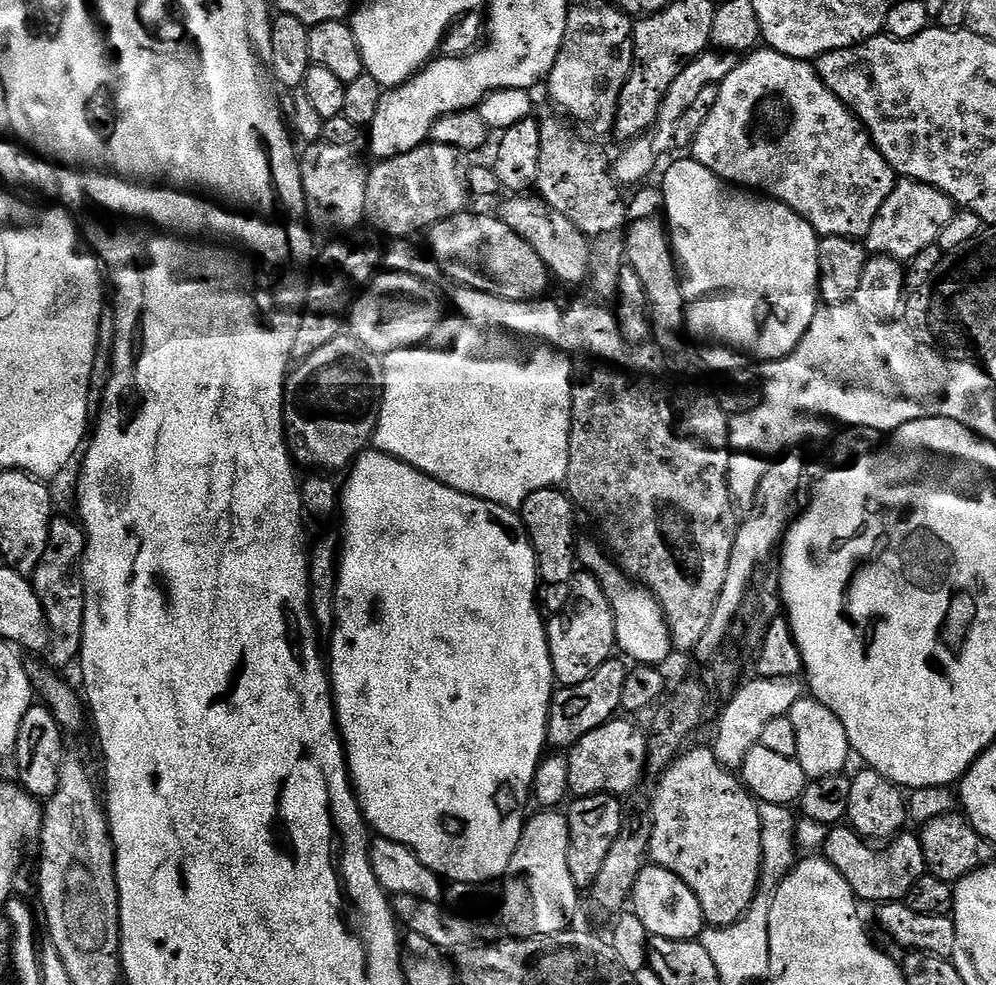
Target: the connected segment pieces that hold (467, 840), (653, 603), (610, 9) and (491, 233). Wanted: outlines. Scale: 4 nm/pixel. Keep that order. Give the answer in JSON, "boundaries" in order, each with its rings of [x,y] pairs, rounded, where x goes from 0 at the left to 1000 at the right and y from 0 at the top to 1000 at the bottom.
{"boundaries":[[[[366,458],[357,464],[349,481],[349,488],[343,491],[345,548],[339,565],[337,634],[331,645],[331,693],[337,717],[337,738],[345,752],[353,799],[361,813],[361,823],[379,850],[398,853],[413,861],[428,880],[447,894],[459,893],[447,903],[447,917],[457,920],[470,933],[488,932],[497,927],[498,920],[494,918],[495,904],[484,897],[489,893],[501,894],[512,879],[512,871],[516,871],[516,863],[520,863],[536,786],[550,755],[550,722],[554,716],[556,687],[548,629],[545,624],[538,625],[538,559],[530,551],[529,543],[524,542],[523,525],[515,519],[479,504],[464,502],[386,459]]],[[[583,549],[579,555],[581,574],[593,582],[605,597],[617,625],[617,648],[621,663],[643,676],[660,677],[676,665],[675,642],[663,609],[650,596],[628,584],[599,550]]],[[[614,2],[575,3],[570,9],[568,35],[550,76],[548,90],[554,96],[555,104],[563,110],[559,111],[587,135],[595,134],[590,135],[595,139],[606,138],[609,134],[611,137],[618,129],[624,87],[629,87],[637,63],[636,27],[636,17]]],[[[465,213],[457,219],[440,224],[429,232],[433,263],[466,292],[490,296],[509,305],[536,305],[547,299],[552,285],[550,271],[540,262],[536,250],[522,242],[502,223],[501,218],[485,219],[482,215]]]]}

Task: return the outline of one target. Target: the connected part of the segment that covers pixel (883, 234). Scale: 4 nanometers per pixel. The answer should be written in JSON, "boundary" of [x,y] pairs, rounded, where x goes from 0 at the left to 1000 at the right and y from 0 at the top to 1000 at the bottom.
{"boundary":[[[901,182],[898,193],[890,205],[886,205],[886,213],[882,213],[882,221],[878,221],[878,229],[873,229],[869,241],[872,257],[881,260],[897,260],[899,264],[914,266],[930,250],[943,245],[946,234],[950,234],[950,225],[962,214],[946,193],[936,187],[927,187],[921,183]]]}

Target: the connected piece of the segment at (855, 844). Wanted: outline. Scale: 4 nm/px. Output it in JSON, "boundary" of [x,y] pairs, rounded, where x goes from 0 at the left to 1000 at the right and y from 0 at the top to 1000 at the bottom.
{"boundary":[[[839,839],[831,846],[825,868],[841,887],[845,887],[845,891],[849,891],[849,895],[853,895],[860,915],[872,914],[877,920],[911,915],[914,904],[918,904],[918,895],[932,885],[926,855],[915,843],[905,845],[884,860],[861,848],[854,839]]]}

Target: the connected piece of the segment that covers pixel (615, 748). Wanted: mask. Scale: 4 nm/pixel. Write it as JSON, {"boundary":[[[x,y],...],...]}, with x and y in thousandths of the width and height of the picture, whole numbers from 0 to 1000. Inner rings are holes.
{"boundary":[[[622,730],[607,731],[604,737],[600,737],[600,741],[592,741],[592,745],[588,745],[588,749],[584,749],[569,764],[572,784],[568,788],[568,798],[570,794],[575,809],[595,808],[607,804],[613,808],[627,810],[644,799],[643,791],[648,791],[651,778],[651,747],[648,740],[646,743],[641,736]]]}

